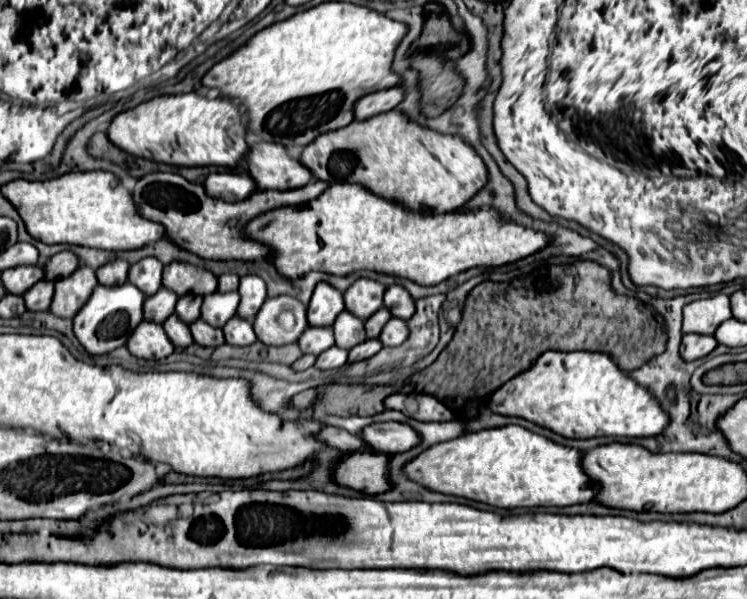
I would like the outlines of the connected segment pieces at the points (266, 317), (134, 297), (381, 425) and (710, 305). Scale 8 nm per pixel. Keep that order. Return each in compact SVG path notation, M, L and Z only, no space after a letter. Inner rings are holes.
M277 296L277 298L267 298L263 308L259 310L255 322L253 322L257 338L267 344L267 346L283 346L283 344L293 344L299 340L301 332L307 328L307 308L299 304L299 300L293 300L291 296ZM281 312L293 312L297 318L297 324L293 330L283 330L277 324L277 316Z
M125 282L121 286L99 284L91 294L91 300L87 300L87 304L73 318L73 332L79 344L93 356L107 354L119 346L125 346L131 332L143 320L143 302L145 302L143 292L135 288L131 282Z
M373 422L361 430L361 440L373 450L387 456L405 452L419 444L419 434L401 422Z
M725 294L695 300L683 308L683 334L713 334L717 326L731 316L729 296Z

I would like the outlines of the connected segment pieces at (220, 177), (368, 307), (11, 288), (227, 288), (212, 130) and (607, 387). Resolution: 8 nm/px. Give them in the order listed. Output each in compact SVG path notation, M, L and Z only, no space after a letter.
M221 172L209 174L203 182L203 188L211 198L221 198L225 202L239 202L245 200L255 190L255 182L251 180L249 174Z
M359 278L343 294L345 310L359 316L361 320L367 320L375 310L383 306L383 292L383 284L369 278Z
M17 266L1 272L3 288L9 294L25 294L33 284L43 280L43 268L41 266Z
M223 274L223 276L217 278L217 282L219 282L219 286L217 286L219 292L231 292L231 290L237 290L239 276L235 276L235 274Z
M195 92L177 96L155 96L117 114L109 128L107 138L119 150L171 166L237 166L247 154L245 124L241 124L239 108L227 98L209 100Z
M543 352L529 370L491 394L487 408L501 416L529 420L565 438L647 438L667 426L667 414L655 400L651 402L647 388L619 372L619 366L601 352Z

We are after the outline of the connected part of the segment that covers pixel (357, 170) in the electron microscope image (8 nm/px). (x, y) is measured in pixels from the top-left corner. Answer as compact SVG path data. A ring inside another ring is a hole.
M391 110L391 112L385 112L385 114L379 114L379 116L373 116L373 118L369 118L369 120L363 120L363 122L351 122L347 128L339 128L339 130L335 130L335 132L325 132L323 136L317 136L311 144L307 144L307 148L303 148L303 152L299 154L299 162L313 174L313 178L315 180L323 180L323 182L327 182L327 184L333 184L333 182L351 182L351 184L361 184L363 188L367 188L369 192L373 192L375 196L381 196L381 198L387 198L387 200L393 200L393 202L399 202L403 208L407 208L407 210L413 210L413 212L419 212L419 208L423 208L423 210L427 210L427 212L433 212L433 214L445 214L445 212L453 212L453 210L457 210L457 208L461 208L471 196L475 196L485 184L487 184L487 168L485 168L485 164L483 164L483 160L473 152L473 148L463 140L463 138L459 138L459 136L445 136L445 134L439 134L439 132L433 132L433 130L429 130L429 128L423 128L423 126L419 126L419 124L415 124L415 122L411 122L405 114L401 114L401 112L397 112L397 110ZM339 154L349 154L349 156L353 156L353 160L355 160L355 164L353 164L353 168L349 168L349 170L345 170L345 168L341 168L339 164L337 164L337 168L335 168L335 162L333 162L333 158L337 158Z

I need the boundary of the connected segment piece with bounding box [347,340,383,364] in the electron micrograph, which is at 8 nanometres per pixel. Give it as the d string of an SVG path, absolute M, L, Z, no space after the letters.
M365 340L365 342L361 342L361 344L357 344L357 346L353 346L353 348L349 350L347 362L353 364L353 362L359 362L359 360L367 360L367 358L371 358L373 354L377 354L381 348L383 348L383 346L379 344L379 340Z

